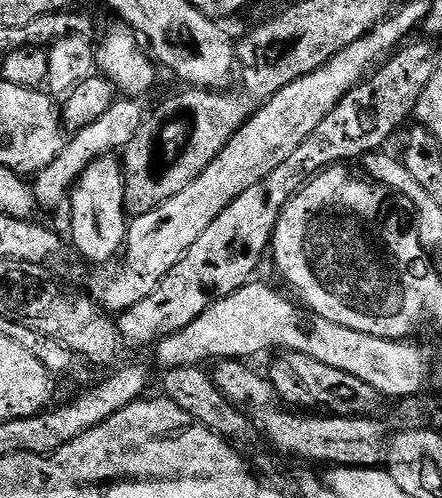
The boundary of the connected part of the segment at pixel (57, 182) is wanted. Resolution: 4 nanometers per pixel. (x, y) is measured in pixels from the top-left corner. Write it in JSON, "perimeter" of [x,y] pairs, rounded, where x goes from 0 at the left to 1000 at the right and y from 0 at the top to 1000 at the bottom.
{"perimeter":[[[265,199],[251,209],[247,223],[238,223],[238,231],[219,239],[219,247],[201,247],[201,255],[167,269],[138,303],[138,311],[129,311],[129,319],[120,319],[120,327],[111,327],[102,343],[77,349],[75,378],[81,406],[90,414],[109,412],[115,420],[129,418],[140,404],[145,410],[179,353],[201,335],[201,327],[210,327],[224,315],[244,313],[253,303],[278,301],[326,247],[328,225],[324,227],[314,211],[321,209],[305,199]]]}

